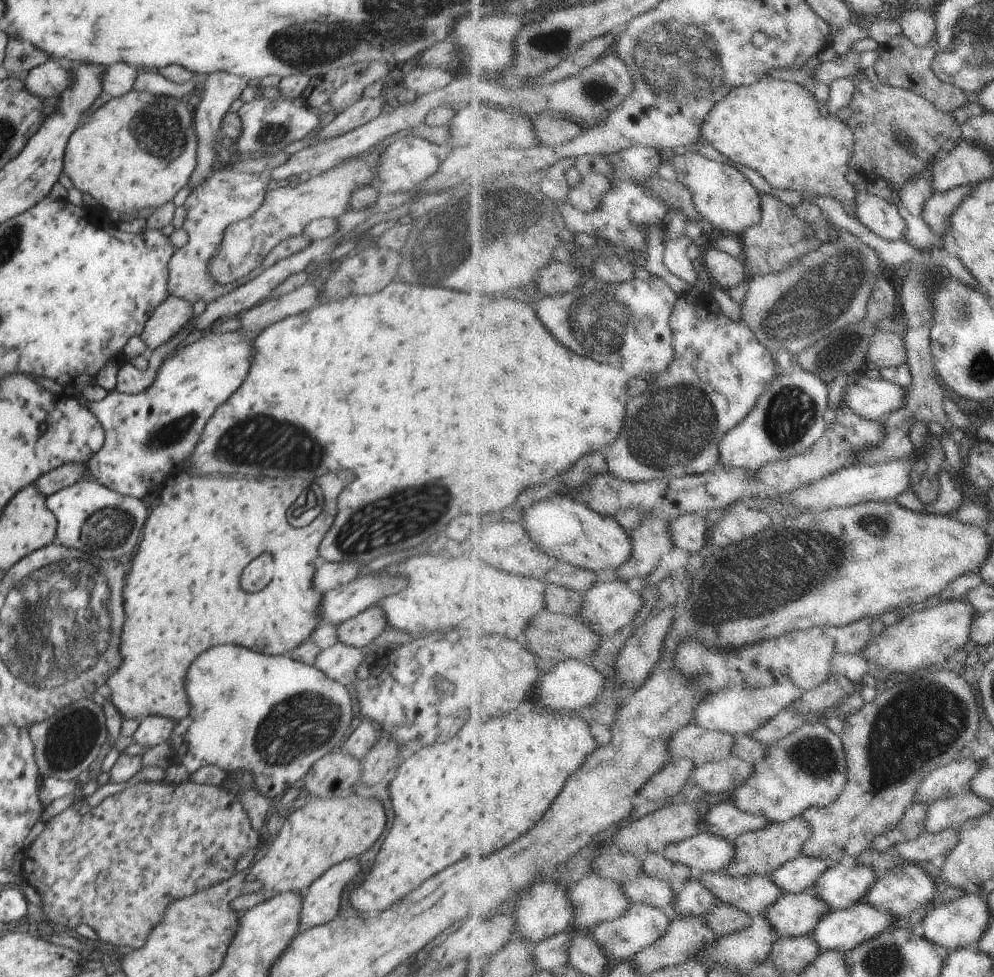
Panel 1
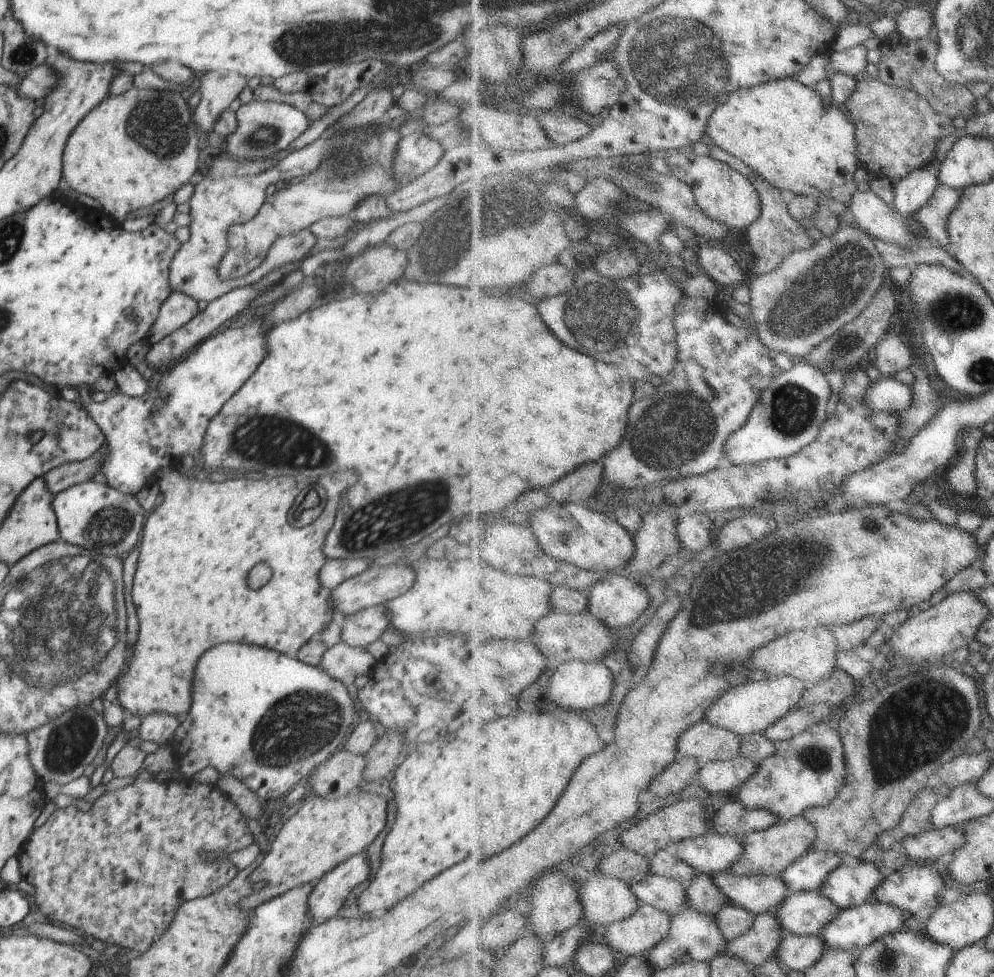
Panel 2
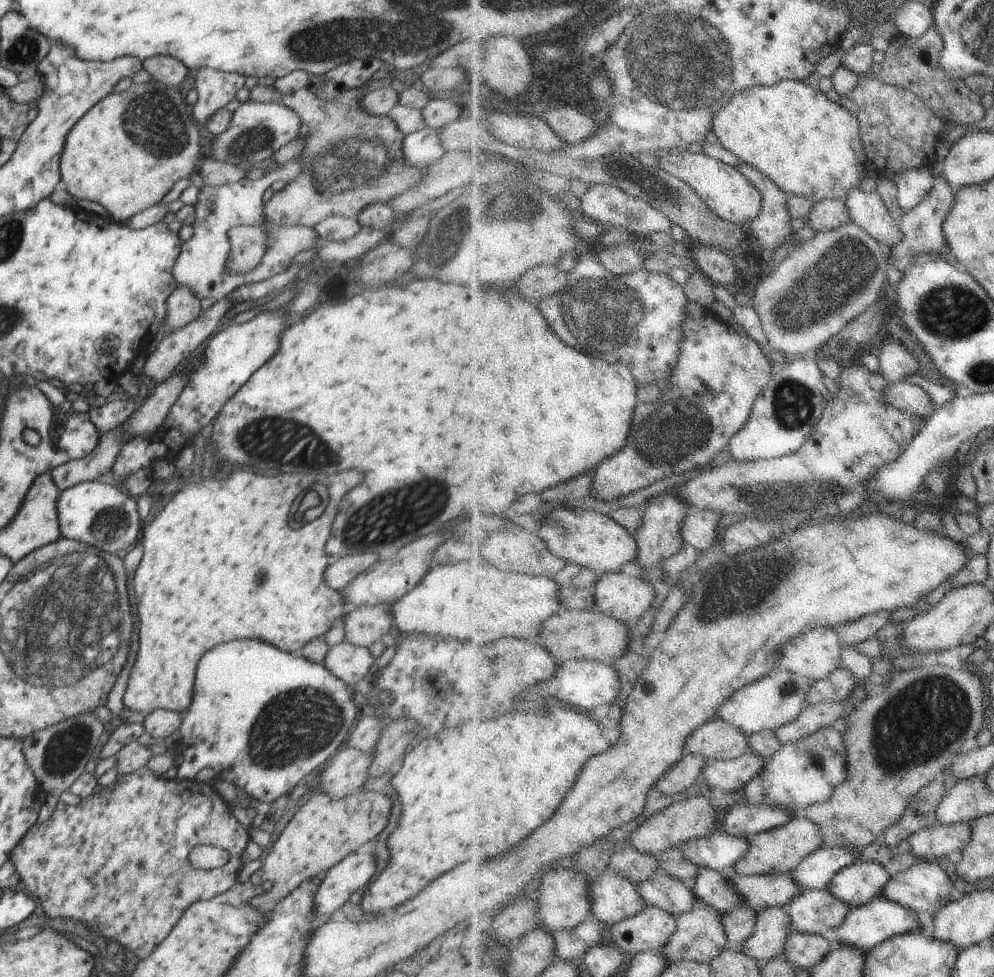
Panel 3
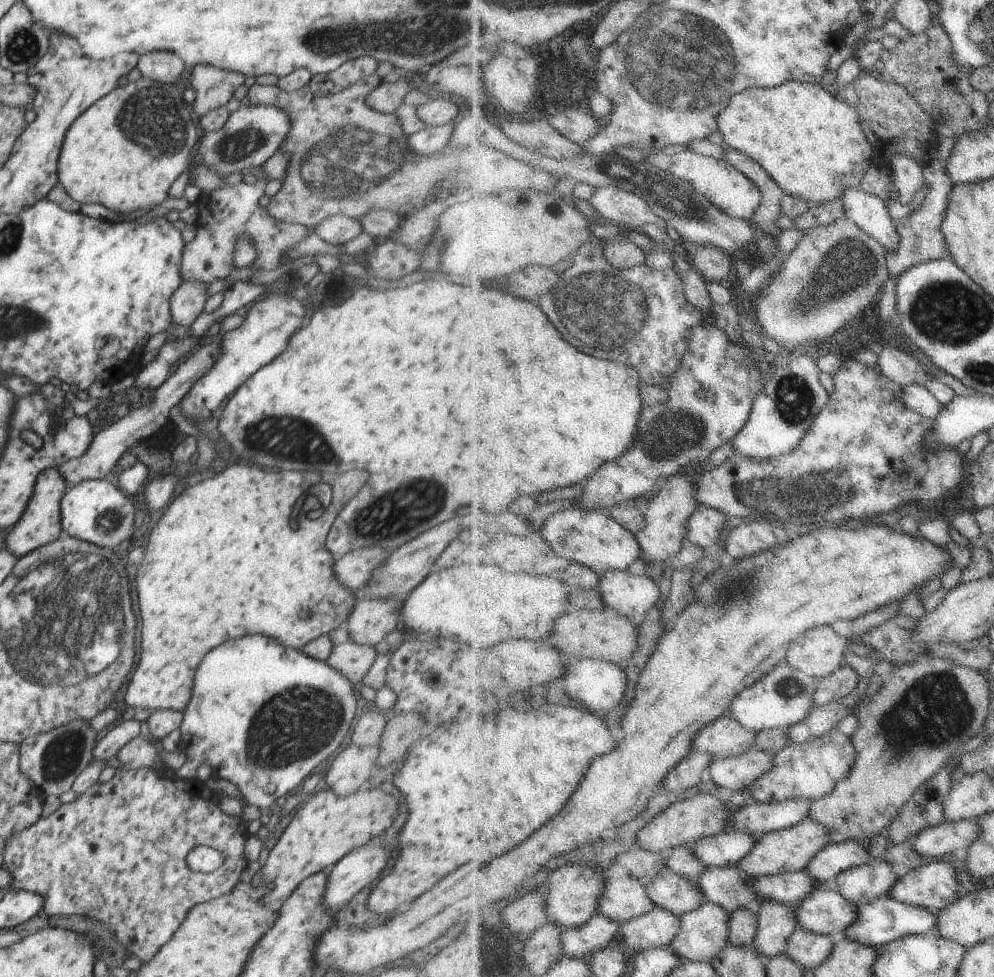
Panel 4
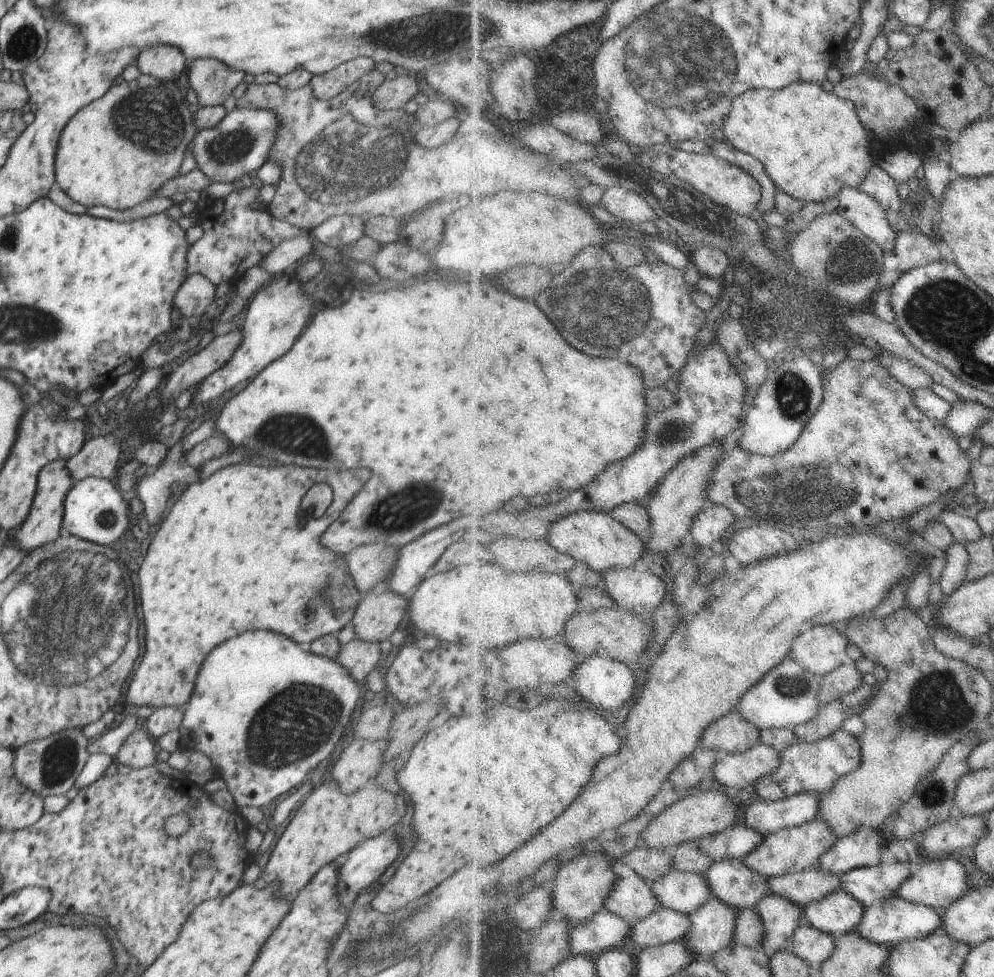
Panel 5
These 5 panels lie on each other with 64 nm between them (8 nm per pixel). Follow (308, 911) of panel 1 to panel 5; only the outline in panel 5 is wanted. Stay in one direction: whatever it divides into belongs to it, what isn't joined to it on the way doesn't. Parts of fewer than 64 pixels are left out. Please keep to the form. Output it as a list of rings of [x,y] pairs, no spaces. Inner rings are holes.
[[[384,831],[354,846],[342,859],[338,894],[344,901],[351,901],[359,893],[370,888],[387,876],[388,868],[399,856],[396,834]]]

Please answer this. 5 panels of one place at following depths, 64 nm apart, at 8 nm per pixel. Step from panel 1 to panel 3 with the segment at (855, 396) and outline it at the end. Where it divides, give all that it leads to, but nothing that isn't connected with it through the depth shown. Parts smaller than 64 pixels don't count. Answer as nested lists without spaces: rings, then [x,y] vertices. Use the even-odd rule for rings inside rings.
[[[906,380],[892,383],[887,390],[888,404],[892,404],[904,412],[912,412],[920,417],[930,418],[940,407],[934,398],[924,390],[924,383],[910,383]]]

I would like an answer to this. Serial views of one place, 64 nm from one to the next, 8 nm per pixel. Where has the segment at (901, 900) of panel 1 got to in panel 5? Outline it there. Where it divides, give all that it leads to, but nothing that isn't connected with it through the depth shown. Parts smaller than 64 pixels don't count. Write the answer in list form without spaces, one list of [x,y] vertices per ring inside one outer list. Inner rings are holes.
[[[946,858],[923,863],[898,895],[942,913],[958,898],[964,898],[964,890],[968,890],[964,866],[956,858]]]

